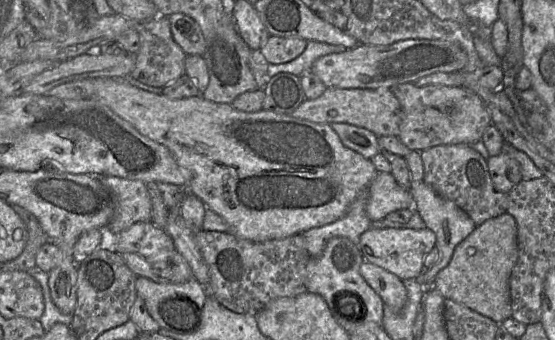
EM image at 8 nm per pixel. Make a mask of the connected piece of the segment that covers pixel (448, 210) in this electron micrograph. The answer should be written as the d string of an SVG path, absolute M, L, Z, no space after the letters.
M423 180L411 181L408 190L413 199L413 210L419 214L425 227L431 230L436 237L435 246L438 250L438 258L418 278L427 287L431 286L436 275L449 264L455 247L475 229L476 225L454 202L437 194Z

